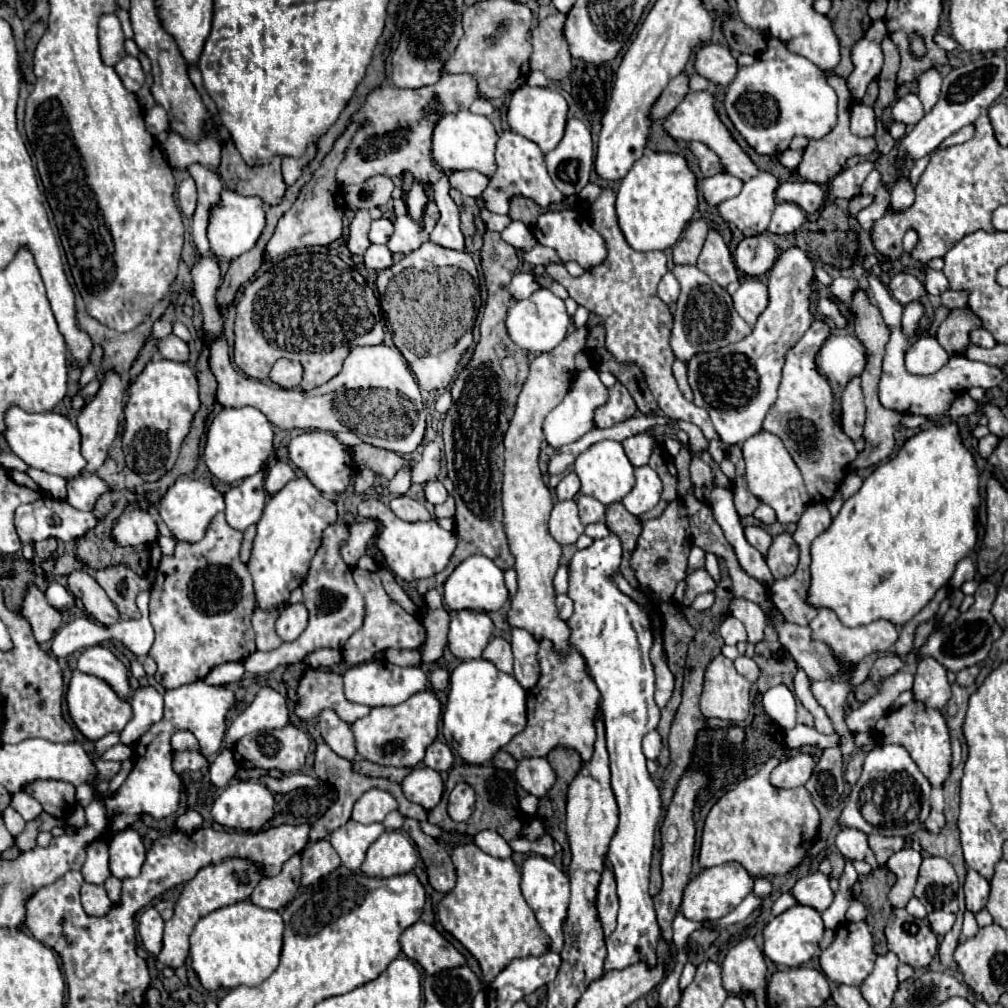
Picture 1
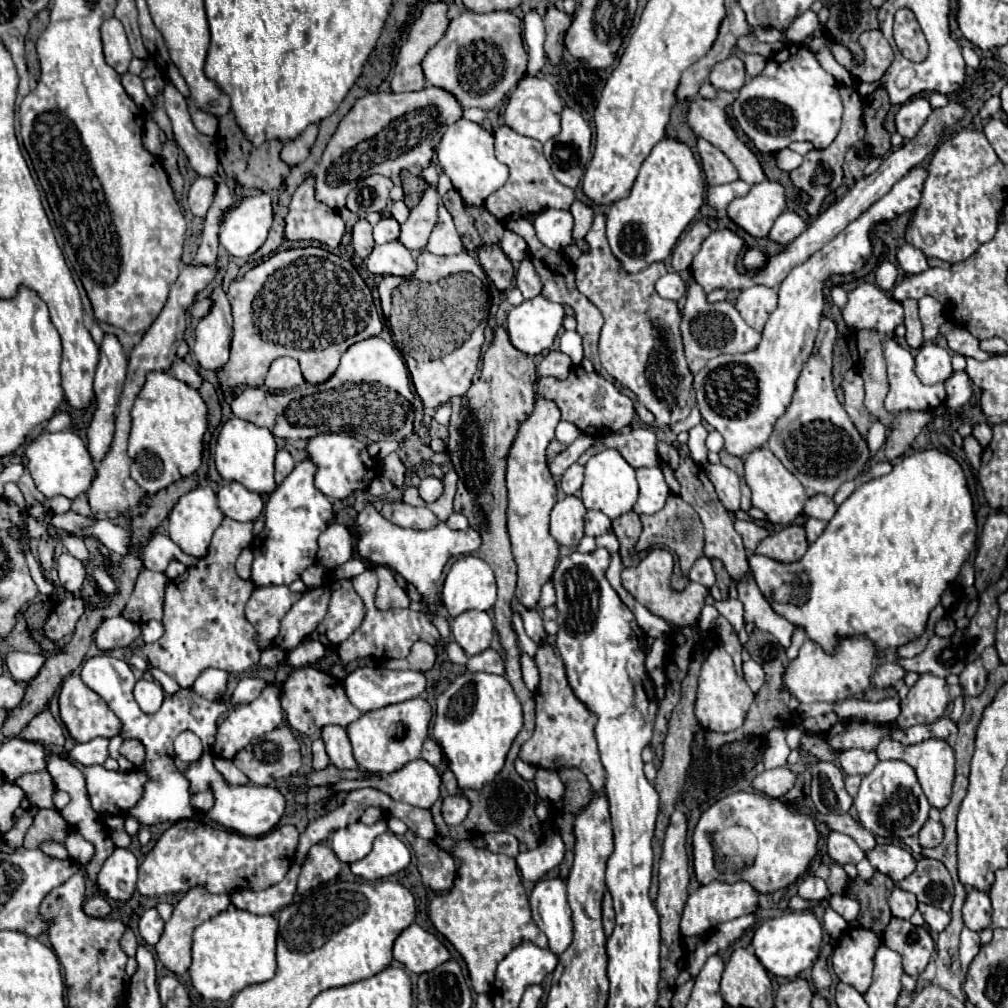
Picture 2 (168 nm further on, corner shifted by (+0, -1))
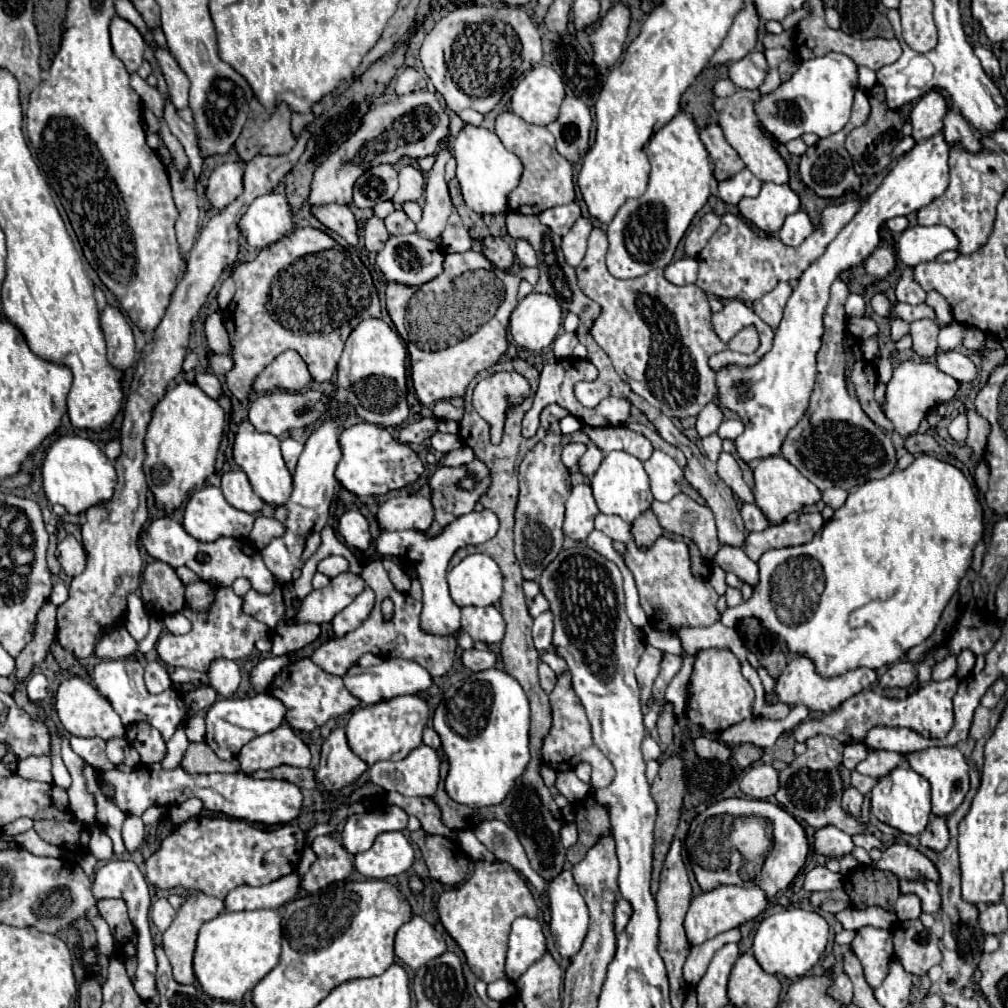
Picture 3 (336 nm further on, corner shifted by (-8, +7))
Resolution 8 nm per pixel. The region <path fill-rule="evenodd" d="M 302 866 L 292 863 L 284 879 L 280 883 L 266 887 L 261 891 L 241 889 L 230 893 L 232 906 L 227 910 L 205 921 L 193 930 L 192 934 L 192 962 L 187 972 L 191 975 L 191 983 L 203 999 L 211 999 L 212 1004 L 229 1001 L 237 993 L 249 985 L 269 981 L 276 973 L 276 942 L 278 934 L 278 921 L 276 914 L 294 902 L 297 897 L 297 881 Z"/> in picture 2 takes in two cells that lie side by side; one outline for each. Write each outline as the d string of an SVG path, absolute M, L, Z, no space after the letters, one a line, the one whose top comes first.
M292 863L284 879L280 883L266 887L261 891L241 889L230 893L232 906L253 915L274 915L289 906L297 897L297 881L302 866Z
M235 906L193 930L192 962L187 972L203 999L229 1001L249 985L269 981L276 973L278 921L274 915L253 915Z

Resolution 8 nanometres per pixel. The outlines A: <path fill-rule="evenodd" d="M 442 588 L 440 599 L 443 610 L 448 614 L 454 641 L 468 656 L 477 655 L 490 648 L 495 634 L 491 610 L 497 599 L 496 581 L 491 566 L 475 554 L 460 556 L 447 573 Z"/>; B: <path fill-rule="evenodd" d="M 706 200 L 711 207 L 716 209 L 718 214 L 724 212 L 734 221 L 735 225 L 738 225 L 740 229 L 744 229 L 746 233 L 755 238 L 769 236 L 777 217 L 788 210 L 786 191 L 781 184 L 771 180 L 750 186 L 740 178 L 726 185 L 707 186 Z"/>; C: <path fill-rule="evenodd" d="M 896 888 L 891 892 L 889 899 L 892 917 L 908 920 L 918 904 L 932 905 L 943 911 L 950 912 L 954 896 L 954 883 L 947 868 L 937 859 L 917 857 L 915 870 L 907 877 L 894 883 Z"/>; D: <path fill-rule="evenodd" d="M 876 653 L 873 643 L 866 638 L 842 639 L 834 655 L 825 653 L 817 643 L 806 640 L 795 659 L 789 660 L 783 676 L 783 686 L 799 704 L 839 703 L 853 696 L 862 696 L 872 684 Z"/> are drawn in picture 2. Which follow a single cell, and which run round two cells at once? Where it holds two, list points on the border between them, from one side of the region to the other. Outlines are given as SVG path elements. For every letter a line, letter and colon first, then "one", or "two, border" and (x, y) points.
A: two, border (490, 613), (484, 610), (469, 609), (449, 619)
B: two, border (750, 186), (747, 194), (735, 198), (723, 211)
C: two, border (896, 888), (908, 891), (918, 903)
D: one

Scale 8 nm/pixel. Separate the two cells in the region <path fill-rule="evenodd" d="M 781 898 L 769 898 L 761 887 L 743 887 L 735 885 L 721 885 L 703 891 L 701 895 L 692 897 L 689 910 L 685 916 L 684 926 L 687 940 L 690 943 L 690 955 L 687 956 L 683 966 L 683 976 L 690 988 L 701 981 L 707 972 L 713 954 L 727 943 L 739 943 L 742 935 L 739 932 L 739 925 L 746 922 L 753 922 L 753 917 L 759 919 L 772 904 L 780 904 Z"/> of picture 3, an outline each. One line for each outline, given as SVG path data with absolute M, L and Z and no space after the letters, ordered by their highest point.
M721 885L703 891L701 895L692 897L689 910L685 916L684 926L690 946L699 945L708 939L720 935L725 931L738 928L746 922L753 922L753 917L759 919L772 904L780 904L781 898L769 898L761 887L743 887L735 885Z
M734 928L720 933L720 935L708 939L699 945L691 946L690 955L687 956L682 969L685 982L688 983L688 986L692 988L701 981L703 975L707 972L711 959L713 959L713 954L718 949L721 949L727 943L734 942L738 944L742 939L741 936L739 928Z

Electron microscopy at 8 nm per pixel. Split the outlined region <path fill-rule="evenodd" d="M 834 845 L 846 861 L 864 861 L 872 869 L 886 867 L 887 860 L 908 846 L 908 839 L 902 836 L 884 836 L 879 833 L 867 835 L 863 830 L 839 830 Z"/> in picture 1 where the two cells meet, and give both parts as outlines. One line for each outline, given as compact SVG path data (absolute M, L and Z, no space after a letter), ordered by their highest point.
M839 830L834 838L834 845L846 861L864 861L870 864L872 869L877 868L878 862L871 848L869 835L863 830Z
M879 833L869 834L870 845L875 852L878 866L886 867L887 860L899 852L903 847L908 846L908 839L902 836L884 836Z

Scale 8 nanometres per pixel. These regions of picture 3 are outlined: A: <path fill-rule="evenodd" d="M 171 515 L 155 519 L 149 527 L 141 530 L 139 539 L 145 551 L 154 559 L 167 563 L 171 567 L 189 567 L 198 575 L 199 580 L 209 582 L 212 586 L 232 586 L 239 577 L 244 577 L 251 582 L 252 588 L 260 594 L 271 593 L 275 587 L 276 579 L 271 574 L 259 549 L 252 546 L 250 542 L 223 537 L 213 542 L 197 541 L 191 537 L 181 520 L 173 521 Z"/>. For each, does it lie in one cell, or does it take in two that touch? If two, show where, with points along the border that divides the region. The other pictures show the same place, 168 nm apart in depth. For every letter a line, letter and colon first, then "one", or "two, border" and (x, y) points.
A: one

